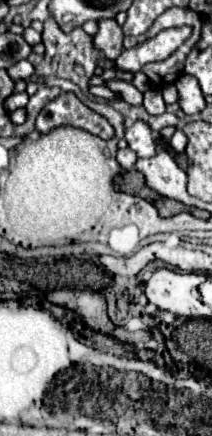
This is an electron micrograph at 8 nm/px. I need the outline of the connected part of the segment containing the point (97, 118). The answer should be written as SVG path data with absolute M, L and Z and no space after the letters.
M62 92L56 100L48 102L36 118L36 130L40 134L48 134L58 126L82 128L102 140L110 140L114 136L114 126L104 116L82 104L72 92Z

